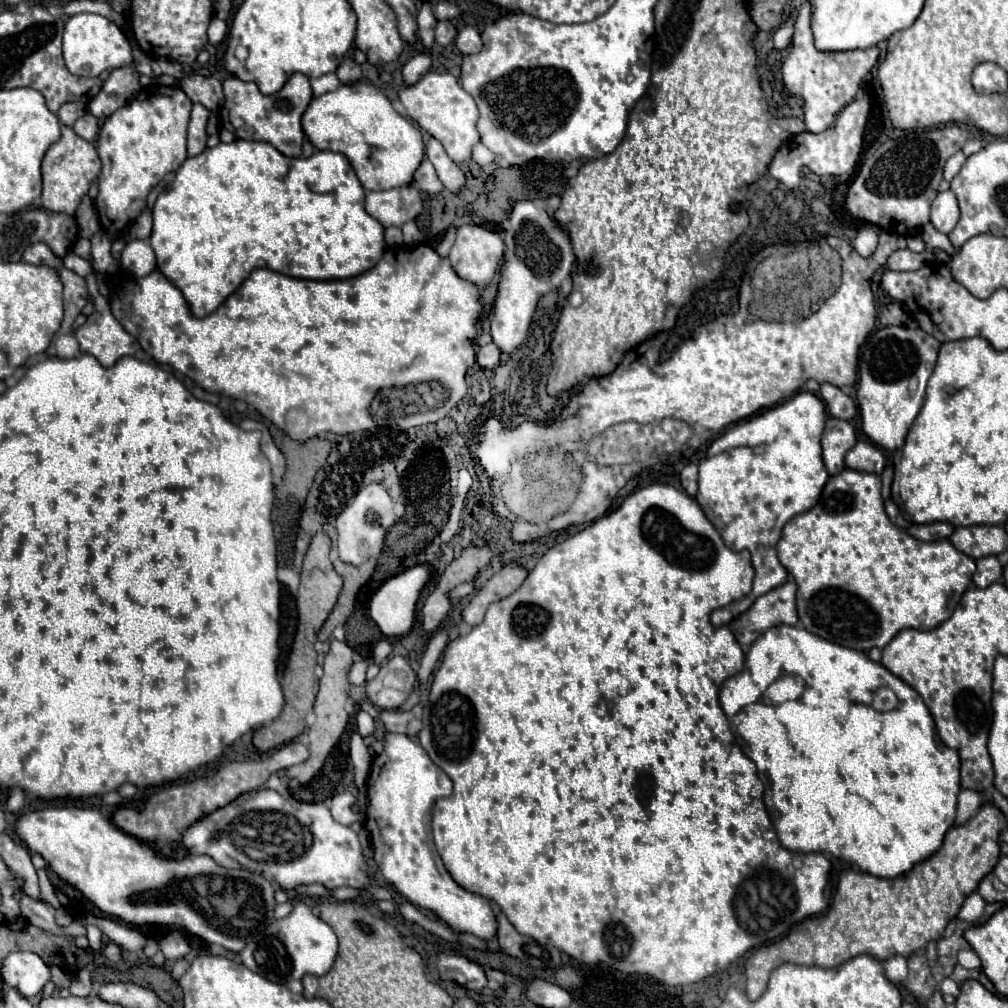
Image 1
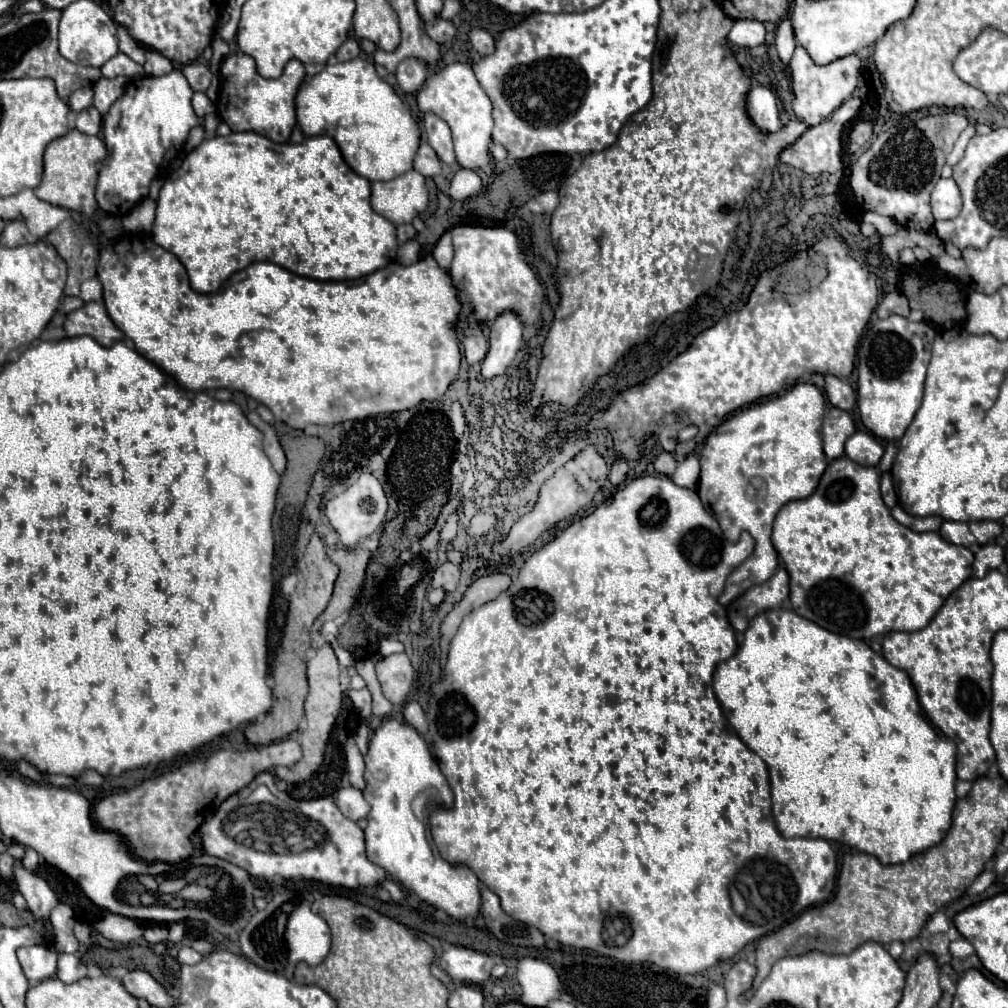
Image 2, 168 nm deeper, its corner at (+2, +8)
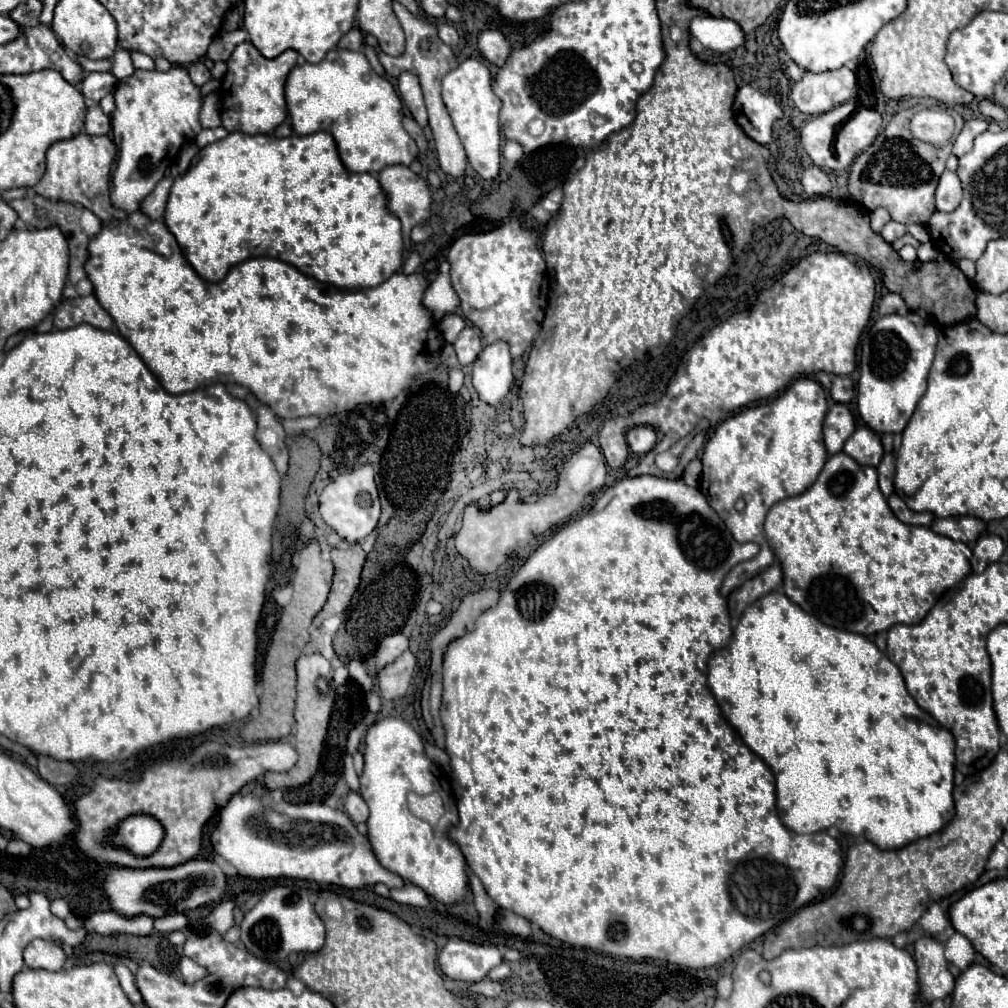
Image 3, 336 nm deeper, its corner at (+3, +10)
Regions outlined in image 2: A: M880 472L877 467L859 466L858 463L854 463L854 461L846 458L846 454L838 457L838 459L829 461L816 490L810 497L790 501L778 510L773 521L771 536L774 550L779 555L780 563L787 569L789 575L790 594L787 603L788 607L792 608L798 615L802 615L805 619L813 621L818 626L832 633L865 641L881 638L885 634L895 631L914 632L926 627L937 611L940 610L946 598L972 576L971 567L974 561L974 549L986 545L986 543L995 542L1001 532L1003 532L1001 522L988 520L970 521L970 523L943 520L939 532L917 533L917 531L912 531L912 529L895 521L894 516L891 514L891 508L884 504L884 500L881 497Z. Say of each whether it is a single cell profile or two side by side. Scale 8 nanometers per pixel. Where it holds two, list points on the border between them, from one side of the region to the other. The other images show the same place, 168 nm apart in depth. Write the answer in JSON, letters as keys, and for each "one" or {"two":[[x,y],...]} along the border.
{"A":{"two":[[939,532],[943,538],[955,544],[961,544],[973,549]]}}

